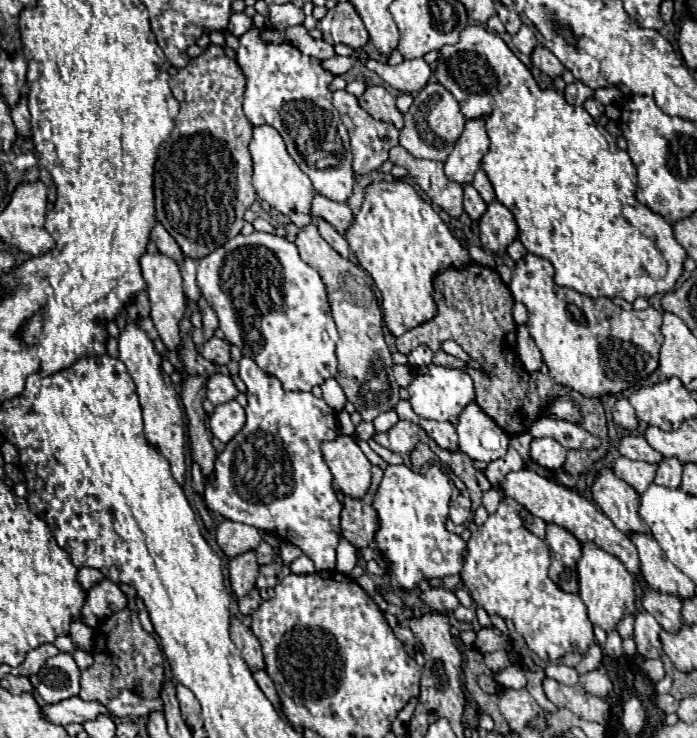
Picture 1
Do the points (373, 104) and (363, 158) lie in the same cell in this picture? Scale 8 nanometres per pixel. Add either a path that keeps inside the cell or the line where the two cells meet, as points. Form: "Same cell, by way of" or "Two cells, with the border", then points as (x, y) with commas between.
Two cells, with the border (358, 98), (360, 106), (372, 118), (393, 124), (399, 131)

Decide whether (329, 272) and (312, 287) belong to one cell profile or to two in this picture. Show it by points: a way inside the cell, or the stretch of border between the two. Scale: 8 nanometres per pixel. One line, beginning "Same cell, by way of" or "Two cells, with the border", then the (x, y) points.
Two cells, with the border (294, 241), (302, 260), (318, 272), (326, 287), (331, 315), (339, 334), (339, 340), (336, 344), (338, 363)

